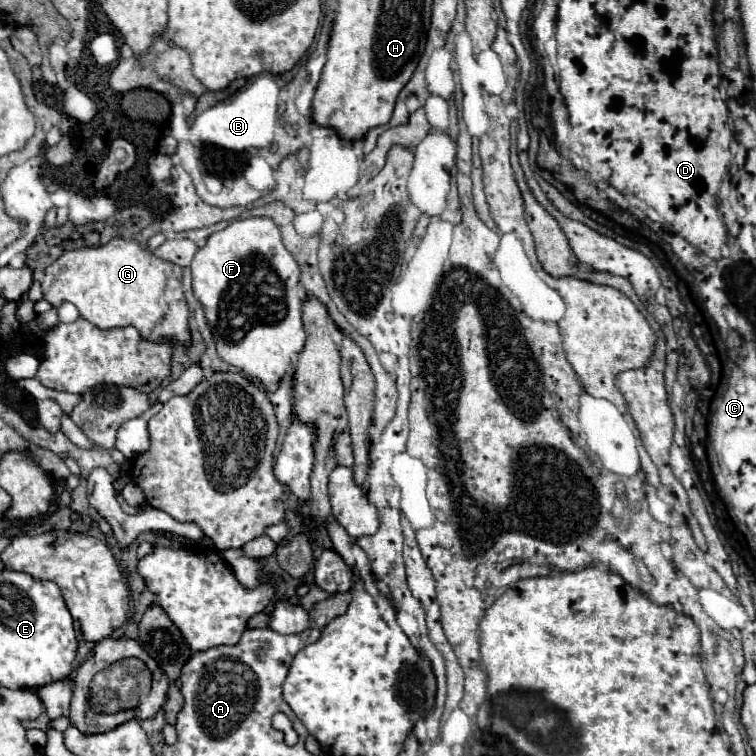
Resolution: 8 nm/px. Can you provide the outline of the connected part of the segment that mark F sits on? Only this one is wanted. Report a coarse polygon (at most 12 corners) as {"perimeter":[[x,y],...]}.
{"perimeter":[[247,217],[191,263],[217,355],[275,391],[305,345],[301,269]]}

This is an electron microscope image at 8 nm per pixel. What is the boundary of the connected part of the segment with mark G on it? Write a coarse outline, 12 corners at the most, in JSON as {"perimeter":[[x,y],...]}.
{"perimeter":[[121,237],[45,269],[69,301],[99,329],[191,347],[183,271]]}

